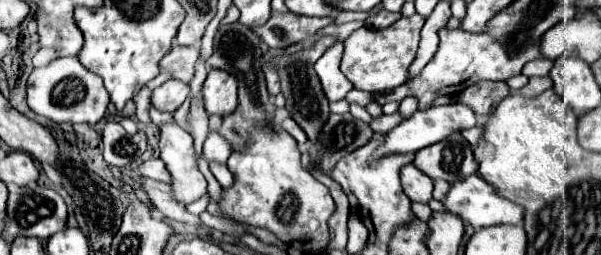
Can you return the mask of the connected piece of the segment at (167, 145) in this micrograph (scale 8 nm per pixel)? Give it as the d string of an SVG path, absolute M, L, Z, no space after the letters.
M175 121L161 125L159 131L161 161L165 163L167 171L173 177L171 181L173 197L181 205L189 205L207 193L207 181L195 165L193 137Z

